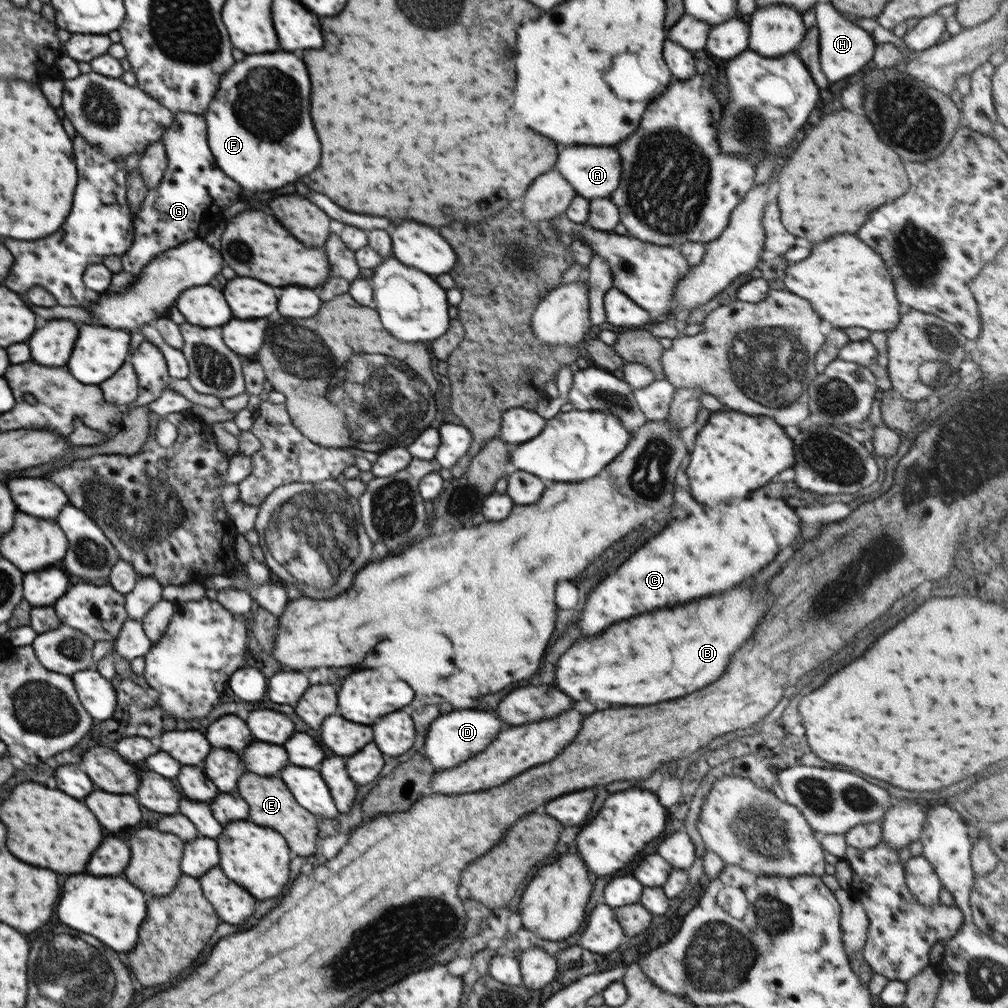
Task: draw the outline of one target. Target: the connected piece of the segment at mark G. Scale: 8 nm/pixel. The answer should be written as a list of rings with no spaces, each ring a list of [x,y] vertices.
[[[176,112],[174,123],[168,126],[160,142],[168,158],[164,176],[159,187],[147,190],[147,196],[137,210],[137,219],[133,220],[135,237],[132,246],[121,257],[122,268],[113,273],[105,294],[123,292],[166,250],[194,239],[204,239],[214,214],[222,213],[226,206],[240,200],[240,185],[218,168],[208,146],[203,115]]]

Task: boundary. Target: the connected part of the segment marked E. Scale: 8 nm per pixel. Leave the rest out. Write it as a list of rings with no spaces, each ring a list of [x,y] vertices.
[[[246,772],[238,780],[238,794],[250,804],[250,820],[254,824],[268,826],[268,828],[274,828],[276,832],[280,832],[286,838],[288,846],[296,854],[302,854],[302,856],[309,858],[308,854],[316,852],[320,818],[316,820],[314,814],[310,814],[306,808],[302,808],[294,800],[294,796],[290,794],[290,790],[286,788],[286,784],[280,778],[274,778],[274,776],[256,776],[252,772]]]

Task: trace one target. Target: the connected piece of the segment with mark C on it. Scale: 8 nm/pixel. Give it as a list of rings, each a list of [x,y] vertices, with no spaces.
[[[748,498],[740,500],[738,504],[730,506],[730,512],[708,512],[704,516],[690,516],[680,522],[672,522],[654,538],[650,538],[642,548],[638,548],[614,574],[606,576],[596,588],[592,588],[586,604],[582,606],[582,612],[578,614],[578,626],[582,636],[594,636],[608,628],[614,622],[638,616],[642,612],[650,612],[656,608],[676,606],[688,600],[696,600],[710,594],[720,594],[760,568],[768,566],[776,554],[790,546],[794,538],[800,532],[800,520],[794,514],[794,510],[784,500],[772,500],[772,498]]]

